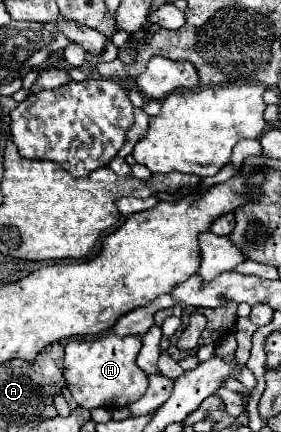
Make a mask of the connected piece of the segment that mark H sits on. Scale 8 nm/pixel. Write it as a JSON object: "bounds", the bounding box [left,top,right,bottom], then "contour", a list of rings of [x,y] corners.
{"bounds":[63,332,147,408],"contour":[[[113,332],[95,340],[69,340],[65,344],[63,378],[71,398],[81,408],[121,408],[139,400],[147,390],[147,374],[137,366],[141,338],[115,336]]]}

